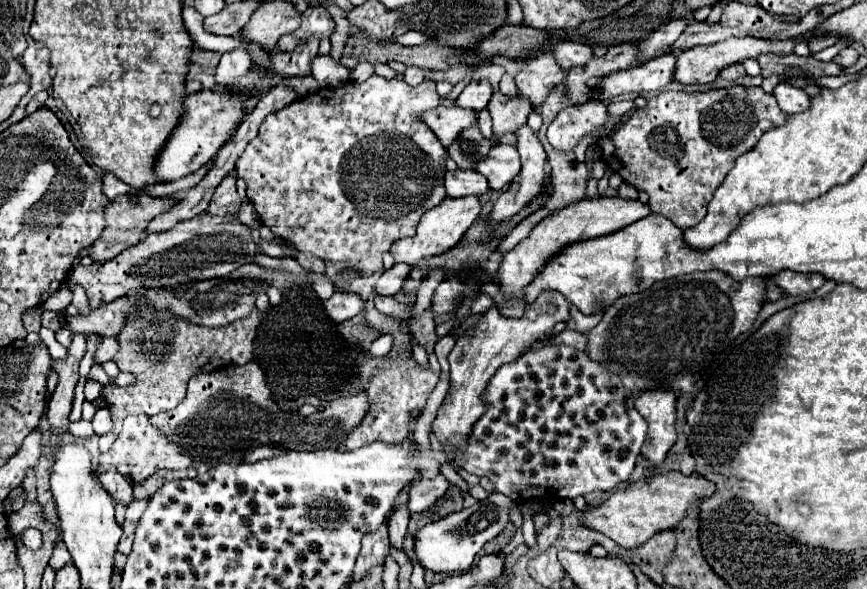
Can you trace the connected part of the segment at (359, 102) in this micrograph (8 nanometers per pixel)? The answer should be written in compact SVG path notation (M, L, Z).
M372 74L366 82L348 82L342 88L328 88L314 94L306 94L304 98L292 102L290 106L268 114L264 122L258 128L258 136L248 142L248 148L236 162L236 174L246 182L246 196L254 204L260 222L268 226L276 236L284 238L286 242L294 244L300 252L316 254L326 262L326 276L336 284L336 278L344 270L356 270L360 276L372 276L376 270L382 270L382 254L392 246L394 240L406 238L416 234L416 226L420 216L438 206L446 198L444 190L444 170L446 170L446 148L436 142L436 136L418 120L418 114L422 114L428 108L436 108L440 104L440 96L436 92L436 82L424 80L418 86L408 86L406 82L384 80L376 74Z

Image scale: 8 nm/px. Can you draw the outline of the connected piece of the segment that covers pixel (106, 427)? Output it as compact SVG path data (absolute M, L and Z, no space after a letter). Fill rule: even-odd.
M98 408L96 410L96 414L92 418L92 428L98 436L112 430L112 420L110 420L110 414L108 414L108 408Z

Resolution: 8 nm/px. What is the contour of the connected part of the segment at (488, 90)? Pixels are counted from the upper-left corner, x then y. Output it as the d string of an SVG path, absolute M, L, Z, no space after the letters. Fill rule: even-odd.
M472 80L464 92L458 96L458 100L454 102L460 108L470 108L470 110L484 110L488 106L492 98L492 86L488 80Z

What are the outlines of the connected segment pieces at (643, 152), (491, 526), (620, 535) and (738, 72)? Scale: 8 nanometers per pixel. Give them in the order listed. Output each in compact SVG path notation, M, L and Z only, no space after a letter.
M726 86L704 94L662 92L650 98L644 108L638 108L628 122L616 126L610 136L604 136L600 140L600 150L602 158L624 178L624 182L650 196L648 204L652 212L672 220L680 230L688 230L706 216L706 206L712 200L714 190L732 170L736 158L752 150L766 130L782 126L784 122L786 114L778 108L776 98L762 88Z
M492 494L484 502L476 502L470 508L462 508L460 512L448 514L438 522L430 522L422 526L414 536L414 560L430 572L466 572L472 566L474 556L480 548L498 536L498 532L508 522L508 512L516 502L506 498L504 494Z
M666 472L642 478L638 482L632 482L628 488L614 492L598 506L588 506L588 510L582 516L582 524L590 530L596 530L614 542L618 542L622 548L634 548L644 544L648 538L662 530L674 528L688 506L700 504L700 498L708 498L712 494L714 486L700 478L698 474L682 476L680 472Z
M740 62L726 66L726 68L720 70L720 74L718 74L718 78L724 78L724 80L736 80L736 78L742 78L742 76L746 76L746 72L744 72L744 66L742 66Z

